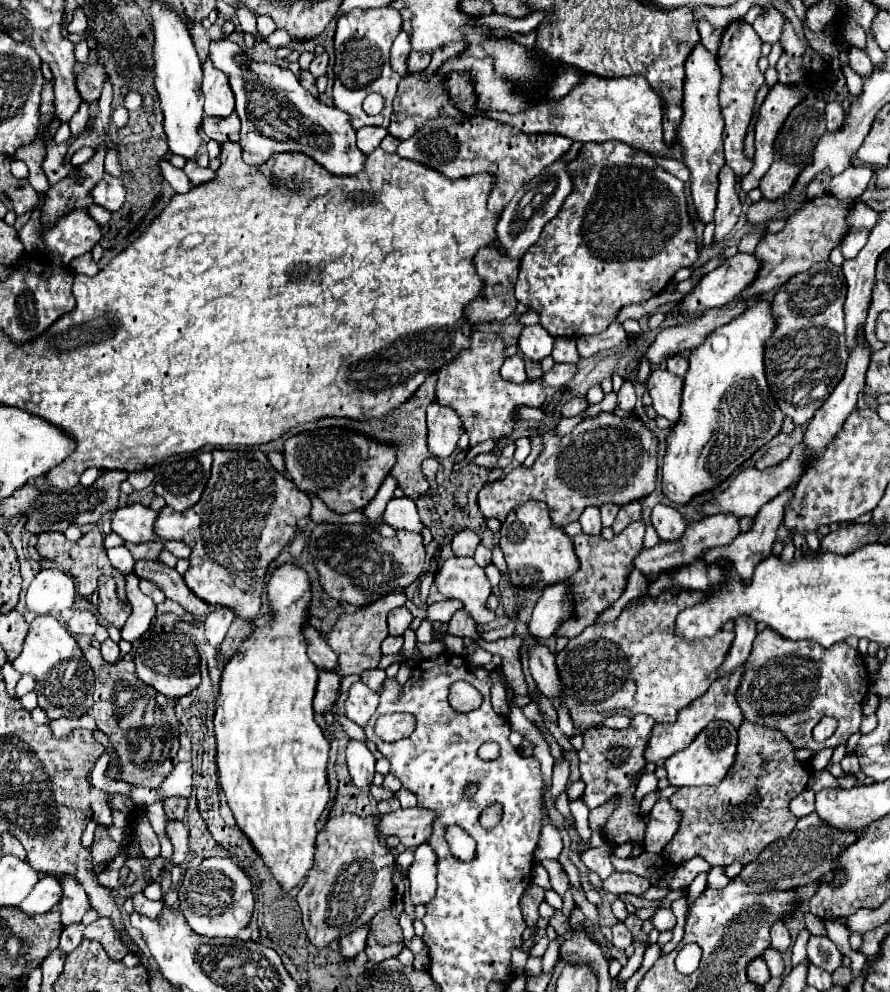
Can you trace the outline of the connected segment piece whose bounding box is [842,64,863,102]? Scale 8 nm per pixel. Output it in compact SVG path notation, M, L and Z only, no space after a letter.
M848 64L842 67L842 72L845 76L846 84L850 92L849 101L851 102L862 91L862 79Z

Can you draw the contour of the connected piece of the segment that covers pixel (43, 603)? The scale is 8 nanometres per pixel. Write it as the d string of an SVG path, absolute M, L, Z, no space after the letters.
M43 569L25 593L25 607L37 615L59 615L75 603L75 583L59 569Z

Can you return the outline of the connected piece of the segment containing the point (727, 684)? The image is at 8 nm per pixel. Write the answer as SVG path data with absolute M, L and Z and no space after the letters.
M739 667L737 671L733 671L731 675L727 675L723 679L713 681L713 685L709 687L709 691L705 695L701 695L691 705L687 705L685 709L679 711L677 721L673 721L673 723L655 723L655 727L651 729L651 735L647 739L647 745L645 745L645 761L661 763L661 761L669 759L673 753L685 749L697 737L697 733L703 727L707 727L707 723L713 721L713 719L729 721L735 729L739 729L741 723L743 723L743 715L741 715L741 709L739 709L739 705L735 701L735 689L739 685L741 673L743 673L743 667Z

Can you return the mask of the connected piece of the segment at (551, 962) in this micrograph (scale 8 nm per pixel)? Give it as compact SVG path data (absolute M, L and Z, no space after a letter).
M557 937L557 939L553 939L551 943L549 943L549 947L547 947L547 951L545 951L545 955L543 955L543 975L549 975L551 971L553 971L553 967L555 967L555 963L557 963L557 949L559 949L559 943L561 943L561 937Z

